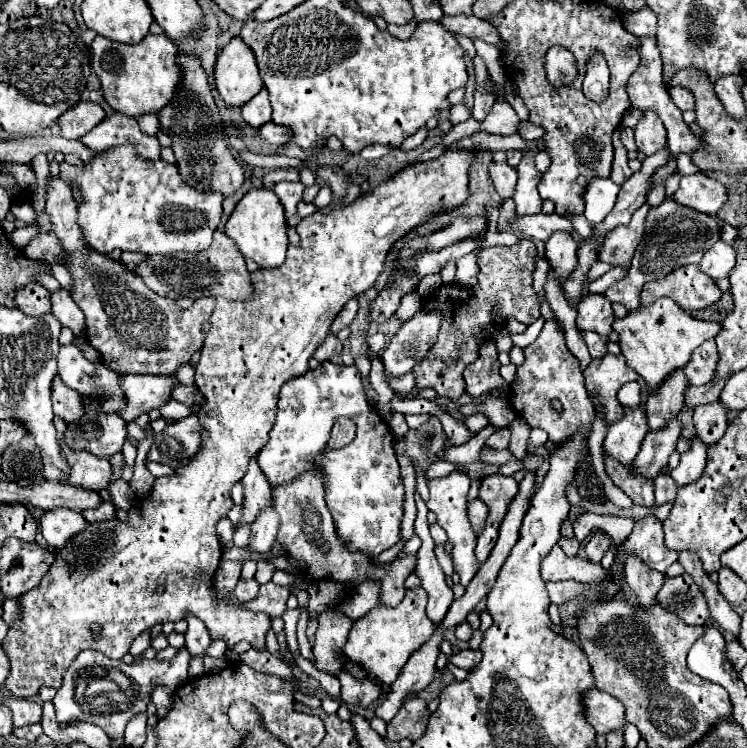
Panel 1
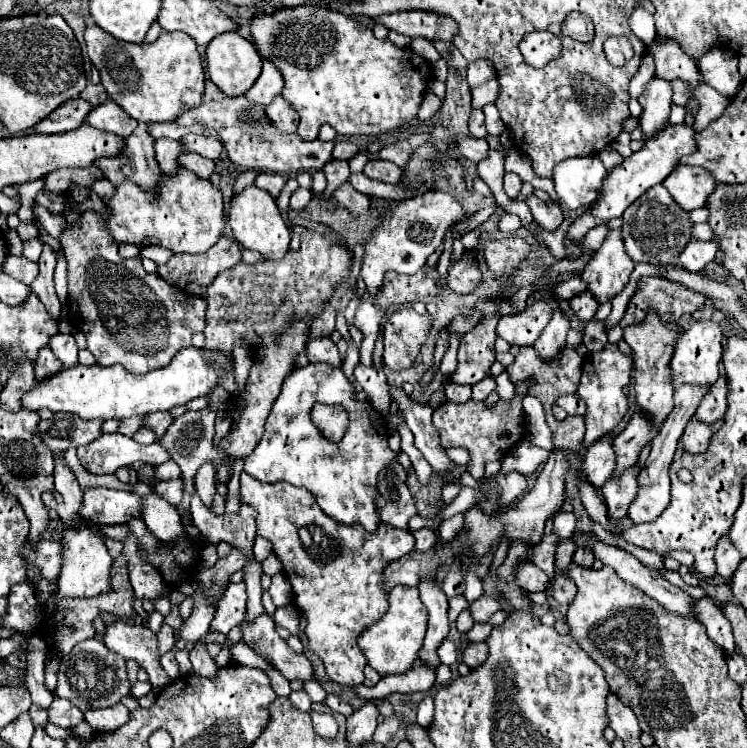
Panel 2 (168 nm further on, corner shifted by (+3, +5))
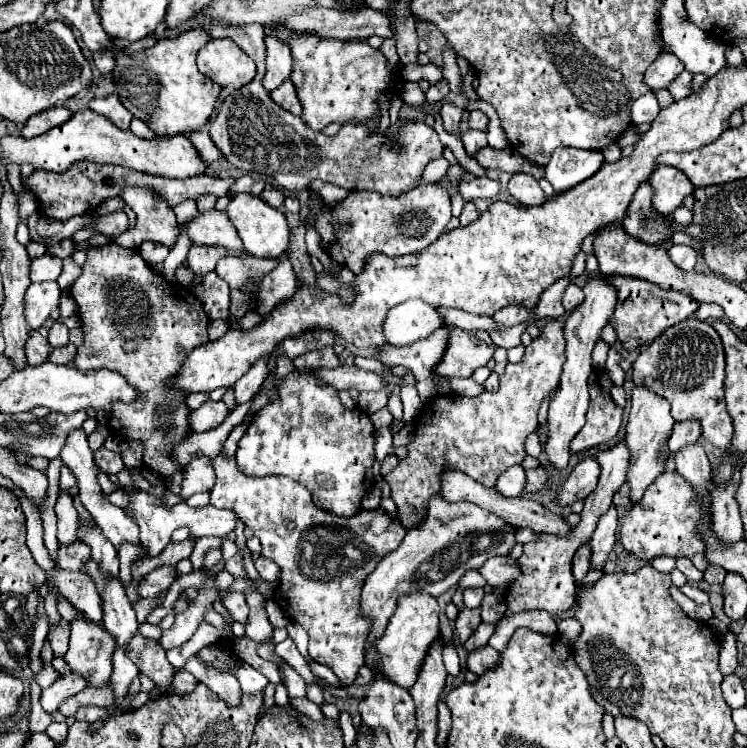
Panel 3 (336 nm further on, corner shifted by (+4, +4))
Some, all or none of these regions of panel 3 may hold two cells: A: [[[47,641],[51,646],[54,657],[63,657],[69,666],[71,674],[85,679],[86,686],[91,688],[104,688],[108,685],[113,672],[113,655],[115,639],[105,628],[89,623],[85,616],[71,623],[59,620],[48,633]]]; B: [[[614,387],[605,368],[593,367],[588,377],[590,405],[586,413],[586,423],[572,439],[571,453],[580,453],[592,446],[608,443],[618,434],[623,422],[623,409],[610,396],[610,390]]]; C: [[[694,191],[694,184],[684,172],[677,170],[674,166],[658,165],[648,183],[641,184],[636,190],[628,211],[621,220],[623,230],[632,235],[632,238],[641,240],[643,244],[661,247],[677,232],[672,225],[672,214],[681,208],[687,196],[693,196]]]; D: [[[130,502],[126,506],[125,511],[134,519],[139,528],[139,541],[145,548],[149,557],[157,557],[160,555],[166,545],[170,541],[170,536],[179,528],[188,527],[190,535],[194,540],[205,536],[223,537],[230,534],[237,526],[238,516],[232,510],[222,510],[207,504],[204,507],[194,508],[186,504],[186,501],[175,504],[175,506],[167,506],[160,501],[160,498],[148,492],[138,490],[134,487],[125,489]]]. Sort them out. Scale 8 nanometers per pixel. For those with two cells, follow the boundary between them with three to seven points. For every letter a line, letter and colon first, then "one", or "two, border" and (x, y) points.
A: two, border (70, 623), (68, 646), (63, 656)
B: one
C: two, border (648, 183), (655, 192), (651, 200), (653, 207), (670, 217)
D: one

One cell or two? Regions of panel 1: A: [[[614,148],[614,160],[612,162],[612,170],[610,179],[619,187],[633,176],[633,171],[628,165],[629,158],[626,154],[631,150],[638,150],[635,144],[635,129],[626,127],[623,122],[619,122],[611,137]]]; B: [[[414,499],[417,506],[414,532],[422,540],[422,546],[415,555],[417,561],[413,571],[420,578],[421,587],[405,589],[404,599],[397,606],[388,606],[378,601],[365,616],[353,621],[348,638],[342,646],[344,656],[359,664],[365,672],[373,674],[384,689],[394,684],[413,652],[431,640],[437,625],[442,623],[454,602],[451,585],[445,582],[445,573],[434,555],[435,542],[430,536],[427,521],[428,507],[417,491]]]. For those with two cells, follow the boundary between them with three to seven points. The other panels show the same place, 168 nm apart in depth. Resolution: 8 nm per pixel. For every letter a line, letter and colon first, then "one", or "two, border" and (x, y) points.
A: two, border (623, 125), (620, 131), (620, 142), (628, 150)
B: two, border (421, 586), (427, 593), (425, 614), (436, 625)

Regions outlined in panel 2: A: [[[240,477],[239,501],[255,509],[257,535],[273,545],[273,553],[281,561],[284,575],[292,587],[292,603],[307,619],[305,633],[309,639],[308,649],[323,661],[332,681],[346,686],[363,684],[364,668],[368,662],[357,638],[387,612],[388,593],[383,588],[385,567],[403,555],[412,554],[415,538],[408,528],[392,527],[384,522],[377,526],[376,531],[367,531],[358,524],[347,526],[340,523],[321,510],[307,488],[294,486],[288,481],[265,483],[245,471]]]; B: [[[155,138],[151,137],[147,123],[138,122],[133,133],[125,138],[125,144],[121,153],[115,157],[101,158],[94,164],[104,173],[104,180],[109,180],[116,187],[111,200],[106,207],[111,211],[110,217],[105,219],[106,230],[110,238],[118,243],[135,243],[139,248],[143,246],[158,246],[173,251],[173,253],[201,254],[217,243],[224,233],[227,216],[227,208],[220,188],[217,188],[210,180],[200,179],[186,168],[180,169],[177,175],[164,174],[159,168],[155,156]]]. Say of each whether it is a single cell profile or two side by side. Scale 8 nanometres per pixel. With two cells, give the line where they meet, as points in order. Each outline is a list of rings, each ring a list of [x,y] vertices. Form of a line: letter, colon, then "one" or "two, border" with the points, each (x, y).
A: one
B: two, border (164, 174), (159, 180), (156, 193), (149, 193), (129, 180), (121, 182), (116, 187)

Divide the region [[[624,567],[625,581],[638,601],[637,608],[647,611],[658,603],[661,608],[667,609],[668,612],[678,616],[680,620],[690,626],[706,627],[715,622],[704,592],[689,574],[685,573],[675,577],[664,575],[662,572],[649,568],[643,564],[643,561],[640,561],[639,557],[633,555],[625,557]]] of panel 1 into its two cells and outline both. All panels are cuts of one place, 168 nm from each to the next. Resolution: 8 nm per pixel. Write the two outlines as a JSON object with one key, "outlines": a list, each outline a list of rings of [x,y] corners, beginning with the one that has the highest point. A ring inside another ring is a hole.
{"outlines":[[[[627,555],[625,557],[625,581],[632,589],[636,600],[637,608],[644,611],[656,605],[656,596],[664,584],[665,575],[649,568],[639,557]]],[[[687,573],[675,577],[665,575],[656,603],[690,626],[706,627],[715,622],[704,592]]]]}

